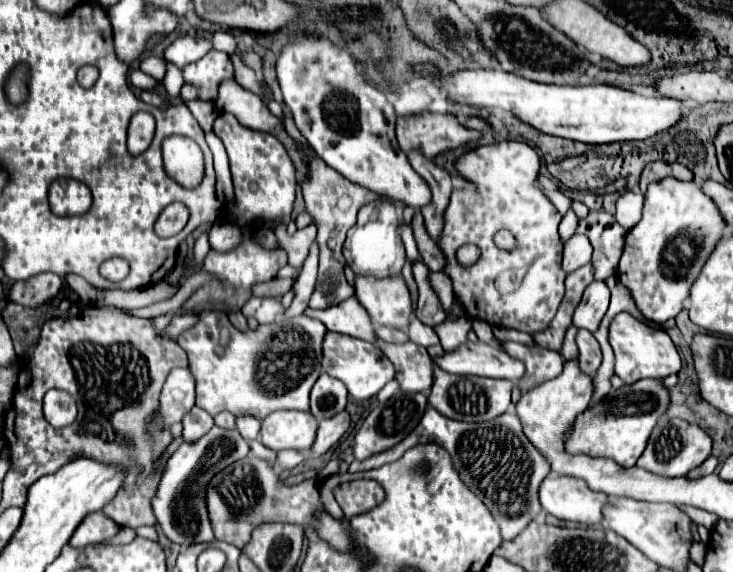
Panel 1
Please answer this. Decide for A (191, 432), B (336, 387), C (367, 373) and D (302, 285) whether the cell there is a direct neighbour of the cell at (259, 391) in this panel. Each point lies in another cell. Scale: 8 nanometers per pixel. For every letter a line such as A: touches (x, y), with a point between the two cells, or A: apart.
A: touches (205, 410)
B: touches (310, 391)
C: touches (321, 351)
D: touches (291, 317)

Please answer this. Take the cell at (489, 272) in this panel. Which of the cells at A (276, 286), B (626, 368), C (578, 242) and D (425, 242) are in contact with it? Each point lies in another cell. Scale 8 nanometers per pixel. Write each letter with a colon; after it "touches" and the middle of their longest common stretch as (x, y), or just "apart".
A: apart
B: apart
C: touches (561, 260)
D: touches (444, 255)

